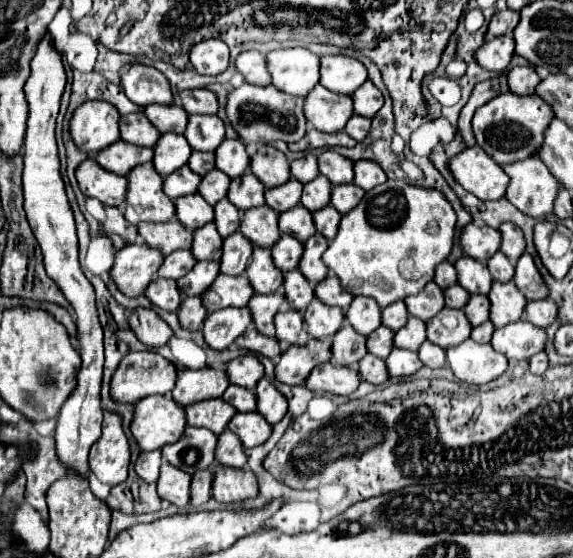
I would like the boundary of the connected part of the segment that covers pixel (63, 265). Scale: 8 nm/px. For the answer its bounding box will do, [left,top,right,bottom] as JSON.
[24,33,104,479]

